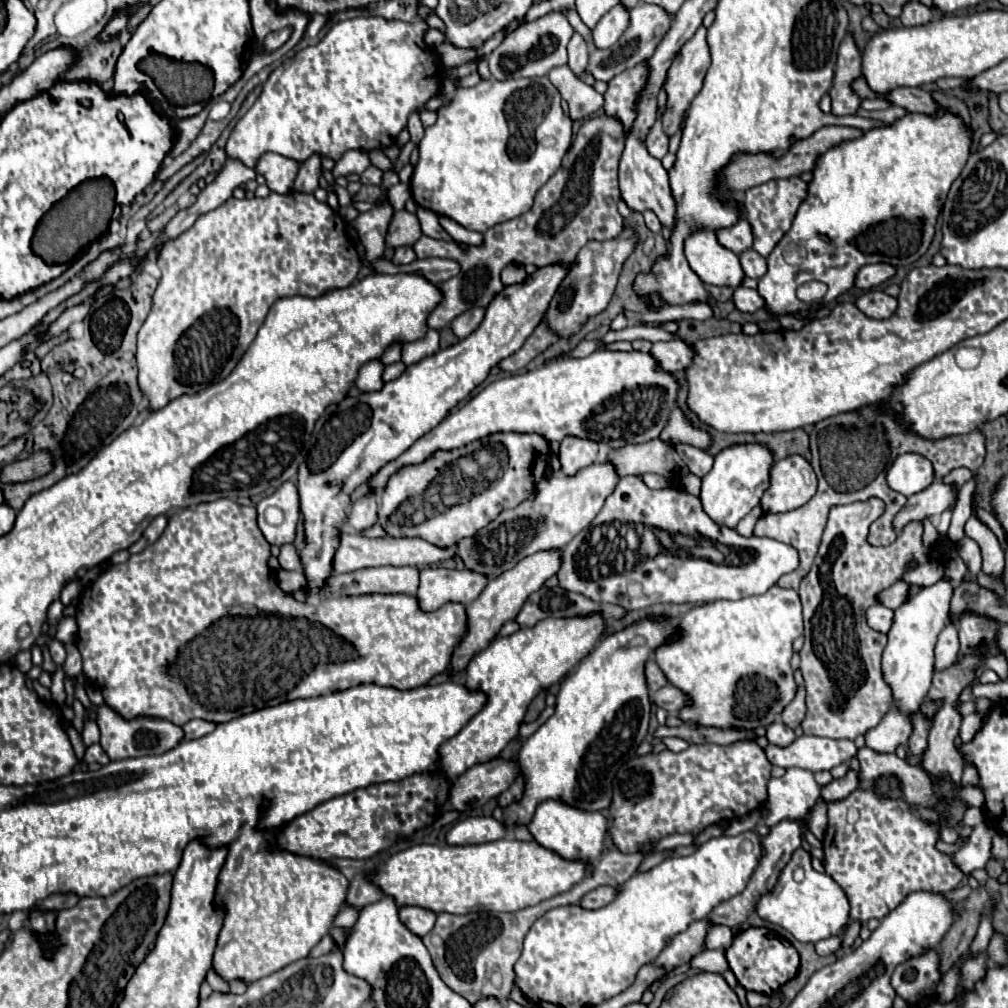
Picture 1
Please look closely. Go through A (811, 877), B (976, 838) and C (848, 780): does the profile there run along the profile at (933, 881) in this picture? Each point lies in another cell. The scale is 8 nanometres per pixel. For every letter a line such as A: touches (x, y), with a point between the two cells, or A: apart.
A: touches (842, 889)
B: touches (957, 867)
C: touches (843, 798)

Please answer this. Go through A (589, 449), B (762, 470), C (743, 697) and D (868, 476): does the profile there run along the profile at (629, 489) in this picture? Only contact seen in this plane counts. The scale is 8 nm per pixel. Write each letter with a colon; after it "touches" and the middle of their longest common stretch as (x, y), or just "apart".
A: apart
B: touches (711, 517)
C: touches (735, 600)
D: touches (784, 543)

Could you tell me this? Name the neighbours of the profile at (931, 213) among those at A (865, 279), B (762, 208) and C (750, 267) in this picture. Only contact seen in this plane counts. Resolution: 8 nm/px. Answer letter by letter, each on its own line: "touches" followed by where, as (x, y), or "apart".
A: touches (872, 263)
B: touches (792, 220)
C: touches (766, 270)

